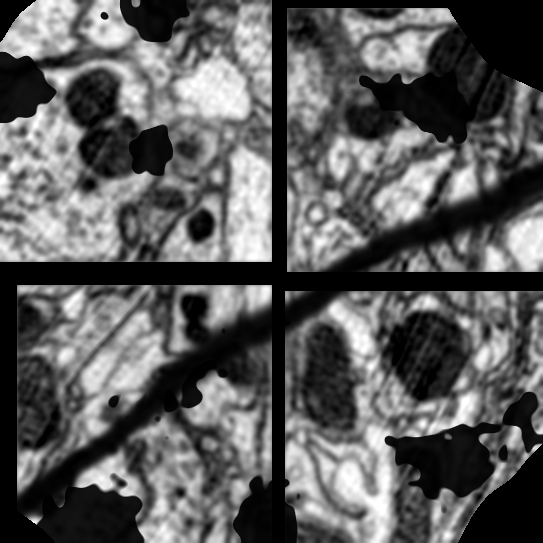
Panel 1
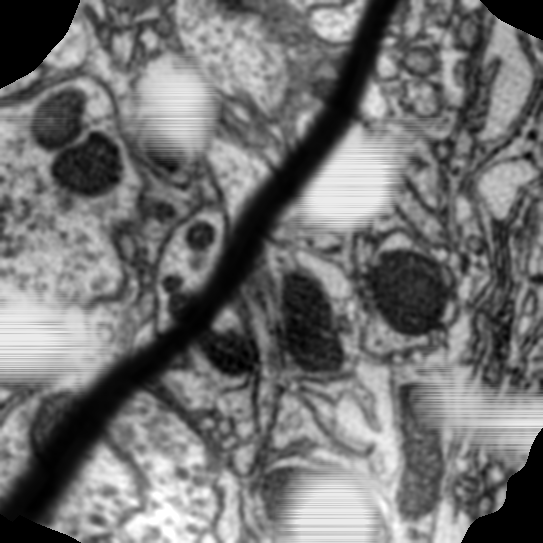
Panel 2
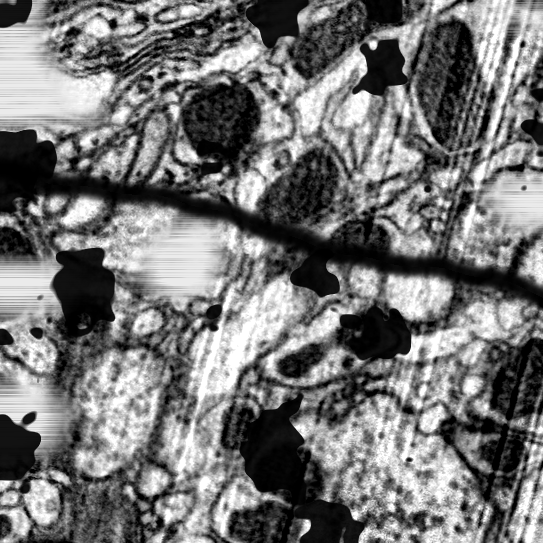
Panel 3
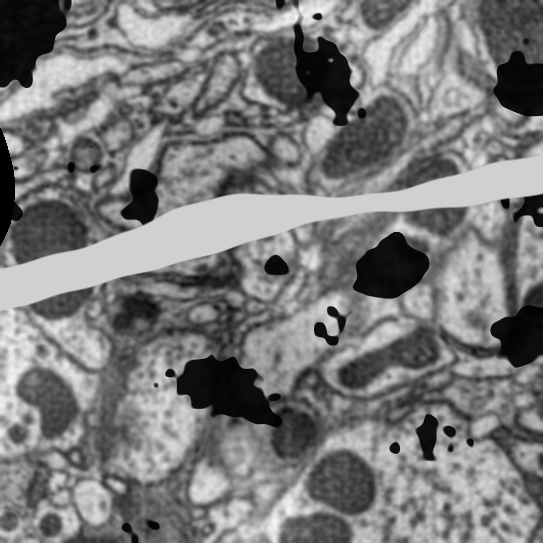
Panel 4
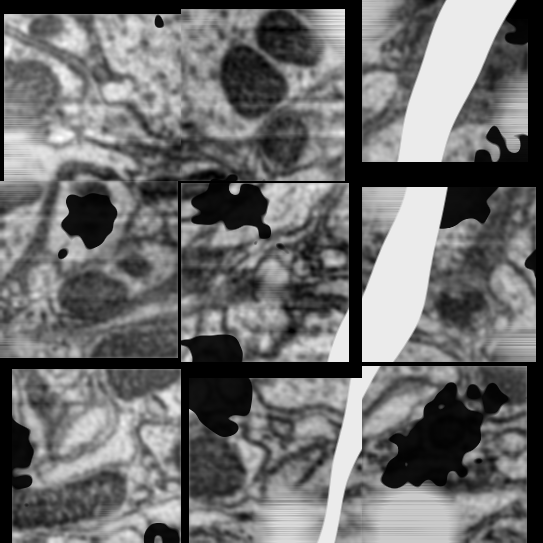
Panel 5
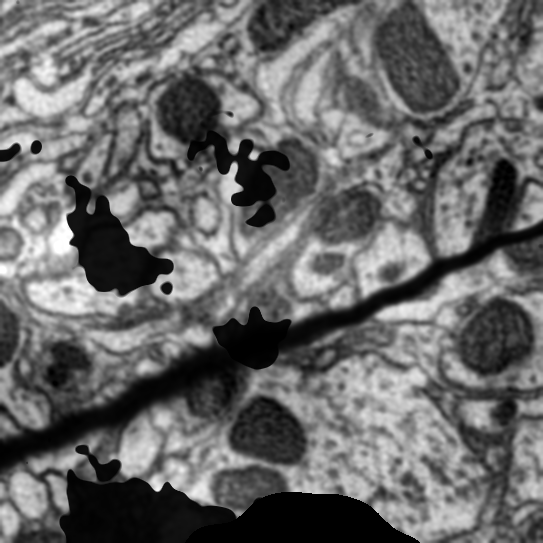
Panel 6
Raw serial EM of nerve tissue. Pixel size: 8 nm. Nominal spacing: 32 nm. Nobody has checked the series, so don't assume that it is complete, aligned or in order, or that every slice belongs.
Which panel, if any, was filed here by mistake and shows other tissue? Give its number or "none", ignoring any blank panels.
none

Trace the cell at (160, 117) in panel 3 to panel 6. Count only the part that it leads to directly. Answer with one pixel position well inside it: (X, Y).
(128, 125)

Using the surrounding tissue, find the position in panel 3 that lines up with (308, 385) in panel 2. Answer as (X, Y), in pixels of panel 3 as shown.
(353, 162)

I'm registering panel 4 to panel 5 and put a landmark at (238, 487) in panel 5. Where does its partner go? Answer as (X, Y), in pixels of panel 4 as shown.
(258, 60)

